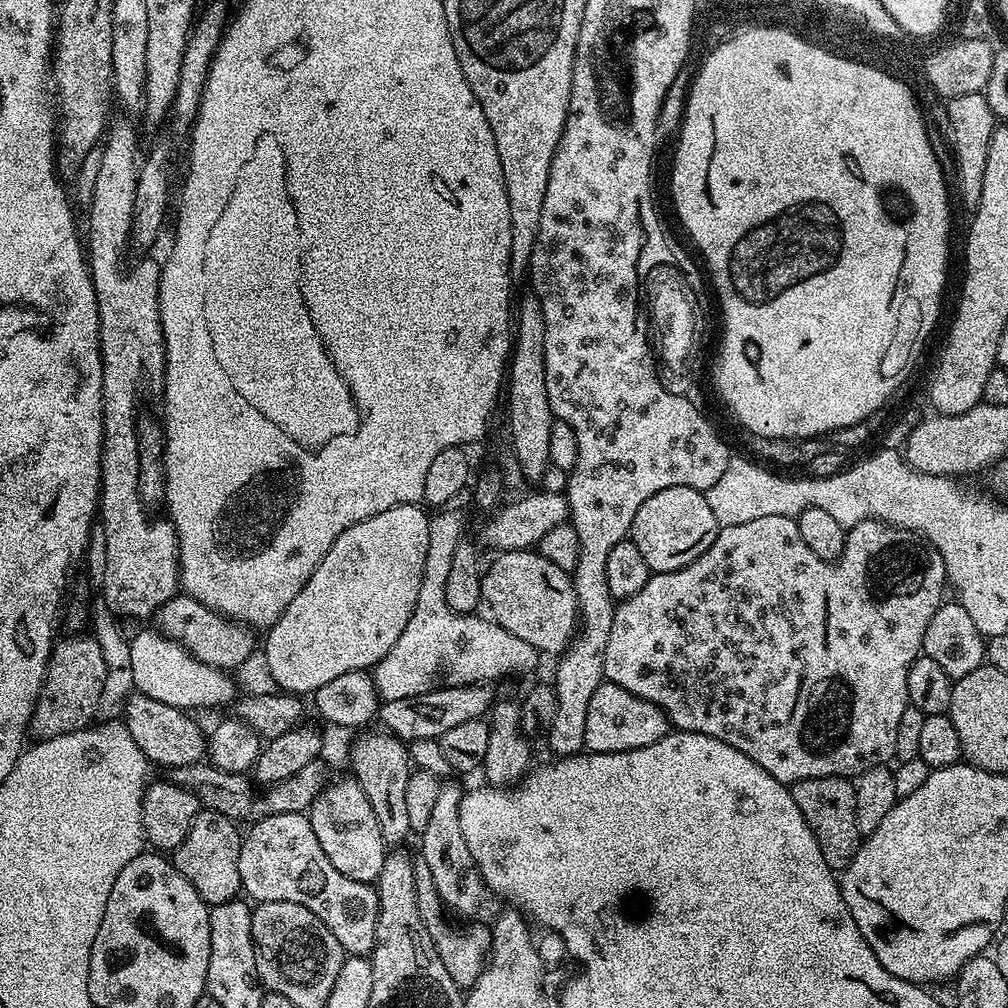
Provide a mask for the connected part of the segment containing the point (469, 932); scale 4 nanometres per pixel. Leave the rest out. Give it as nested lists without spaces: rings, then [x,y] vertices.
[[[415,855],[412,860],[414,866],[415,898],[418,901],[419,914],[422,922],[426,922],[426,930],[430,930],[430,938],[438,950],[438,958],[442,958],[442,966],[450,973],[450,978],[462,990],[471,988],[473,982],[484,973],[484,965],[492,947],[492,934],[487,923],[472,924],[469,928],[455,928],[447,920],[446,909],[438,890],[434,886],[434,878],[430,875],[430,866],[426,866],[426,858]]]

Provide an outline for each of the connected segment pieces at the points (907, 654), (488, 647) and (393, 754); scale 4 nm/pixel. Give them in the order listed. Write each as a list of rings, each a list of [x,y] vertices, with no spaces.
[[[791,516],[754,518],[754,522],[738,522],[738,526],[723,526],[716,533],[714,542],[706,554],[698,554],[694,562],[673,572],[658,572],[649,575],[646,586],[630,598],[616,604],[614,622],[610,622],[610,638],[606,638],[604,651],[604,678],[609,684],[622,686],[646,702],[654,702],[668,716],[673,729],[694,734],[710,734],[734,750],[742,750],[766,774],[778,778],[786,785],[797,784],[806,778],[846,776],[855,778],[866,770],[879,768],[889,763],[896,755],[894,742],[902,710],[910,707],[906,678],[910,666],[921,655],[924,646],[926,626],[939,610],[946,588],[944,560],[939,552],[914,532],[907,532],[886,524],[882,520],[863,520],[851,525],[844,537],[844,549],[839,558],[823,560],[802,542],[795,519]]]
[[[448,506],[437,516],[429,519],[430,546],[426,546],[426,566],[422,570],[422,590],[418,590],[418,602],[414,602],[414,614],[410,614],[410,622],[398,634],[398,642],[376,664],[371,673],[372,681],[376,683],[376,689],[381,701],[394,698],[410,698],[429,691],[437,683],[436,675],[440,671],[452,672],[450,678],[452,684],[474,684],[477,682],[496,682],[499,676],[508,676],[511,672],[528,672],[539,660],[541,653],[537,652],[530,642],[522,642],[510,630],[506,630],[491,618],[483,620],[480,614],[456,613],[446,602],[446,580],[449,577],[451,562],[454,557],[460,536],[465,535],[464,516],[456,509],[456,506]]]
[[[364,730],[352,744],[352,772],[356,785],[370,801],[370,810],[378,818],[385,845],[400,846],[413,831],[406,811],[406,782],[412,777],[413,769],[408,758],[408,744],[383,730]]]

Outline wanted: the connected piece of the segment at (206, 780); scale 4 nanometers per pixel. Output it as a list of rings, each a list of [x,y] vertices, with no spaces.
[[[323,759],[309,762],[307,766],[302,766],[302,770],[298,770],[298,774],[290,774],[290,778],[282,778],[282,782],[267,785],[257,796],[253,781],[245,773],[218,770],[210,762],[192,764],[189,768],[171,769],[170,779],[173,784],[190,790],[190,794],[198,798],[201,809],[209,808],[218,814],[226,814],[226,818],[237,822],[255,822],[274,814],[307,813],[320,789],[325,787],[324,775],[328,768],[324,763]]]

